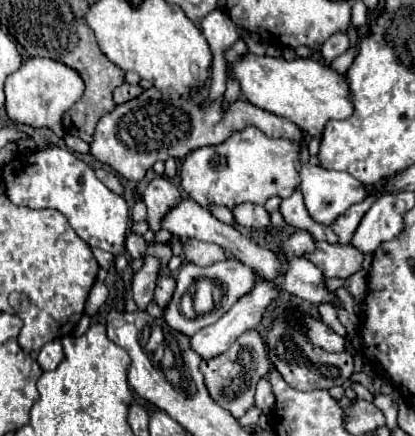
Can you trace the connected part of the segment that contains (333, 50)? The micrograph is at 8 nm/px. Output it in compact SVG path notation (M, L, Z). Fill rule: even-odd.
M335 33L335 35L331 35L331 37L323 43L321 55L323 55L325 63L331 63L335 57L343 55L347 49L349 49L349 37L347 37L347 33Z

